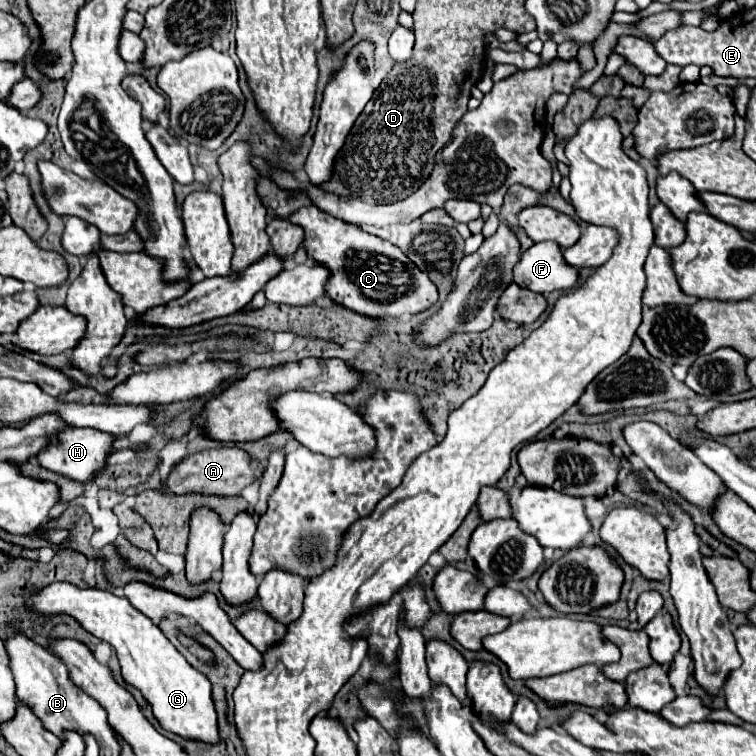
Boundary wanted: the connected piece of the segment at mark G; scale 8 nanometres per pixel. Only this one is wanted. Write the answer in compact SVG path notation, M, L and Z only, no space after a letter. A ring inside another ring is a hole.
M55 582L31 594L25 600L25 608L43 616L69 614L89 634L109 642L115 648L121 676L127 684L135 686L143 698L151 704L155 720L163 730L173 732L191 742L219 744L217 712L211 698L211 682L197 672L183 654L165 638L165 634L139 610L135 610L127 598L119 598L109 590L77 588L69 582Z

